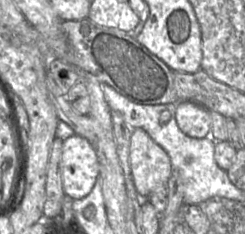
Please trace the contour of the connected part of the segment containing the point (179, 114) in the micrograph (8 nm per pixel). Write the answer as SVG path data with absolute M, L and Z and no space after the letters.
M178 101L173 115L179 129L187 136L197 139L209 137L211 115L203 106L190 101Z

